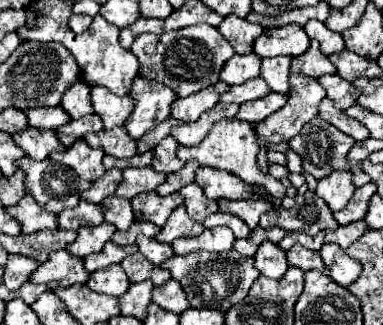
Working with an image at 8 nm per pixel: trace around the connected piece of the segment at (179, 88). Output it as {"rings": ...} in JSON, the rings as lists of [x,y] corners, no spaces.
{"rings":[[[196,24],[180,30],[156,34],[140,34],[132,44],[132,54],[140,62],[140,76],[170,86],[180,98],[214,86],[226,60],[234,56],[230,42],[212,26]]]}

